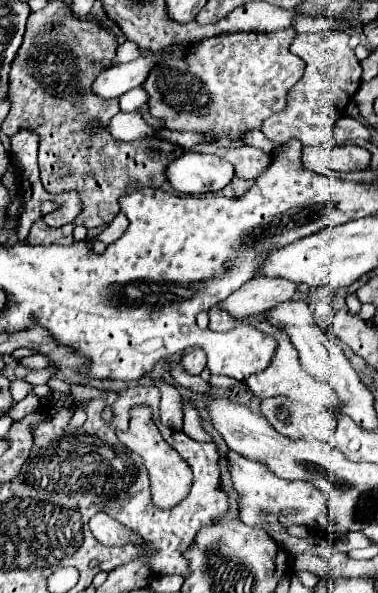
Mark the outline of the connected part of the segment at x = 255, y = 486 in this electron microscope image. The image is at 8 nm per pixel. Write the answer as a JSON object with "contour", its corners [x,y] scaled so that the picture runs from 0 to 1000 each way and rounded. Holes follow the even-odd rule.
{"contour":[[[603,761],[603,777],[608,777],[608,801],[619,811],[619,821],[635,831],[635,875],[648,884],[690,889],[698,885],[696,872],[720,865],[733,870],[754,890],[772,885],[810,885],[836,895],[862,895],[878,885],[868,875],[868,855],[862,855],[857,835],[831,818],[820,818],[810,811],[741,808],[720,794],[698,791],[698,784],[688,784],[677,777],[656,777],[619,761]],[[661,845],[672,845],[672,848],[661,848]],[[759,857],[778,858],[780,865],[749,870],[743,863]]]}

